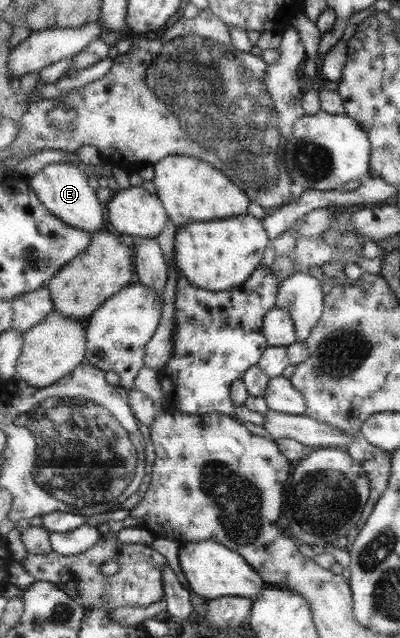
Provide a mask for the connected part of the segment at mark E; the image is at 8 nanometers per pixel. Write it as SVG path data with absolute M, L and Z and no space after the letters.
M70 162L53 163L40 170L31 180L31 186L39 195L46 208L58 219L78 229L97 233L104 230L106 206L96 197L96 189L90 187L89 175Z

